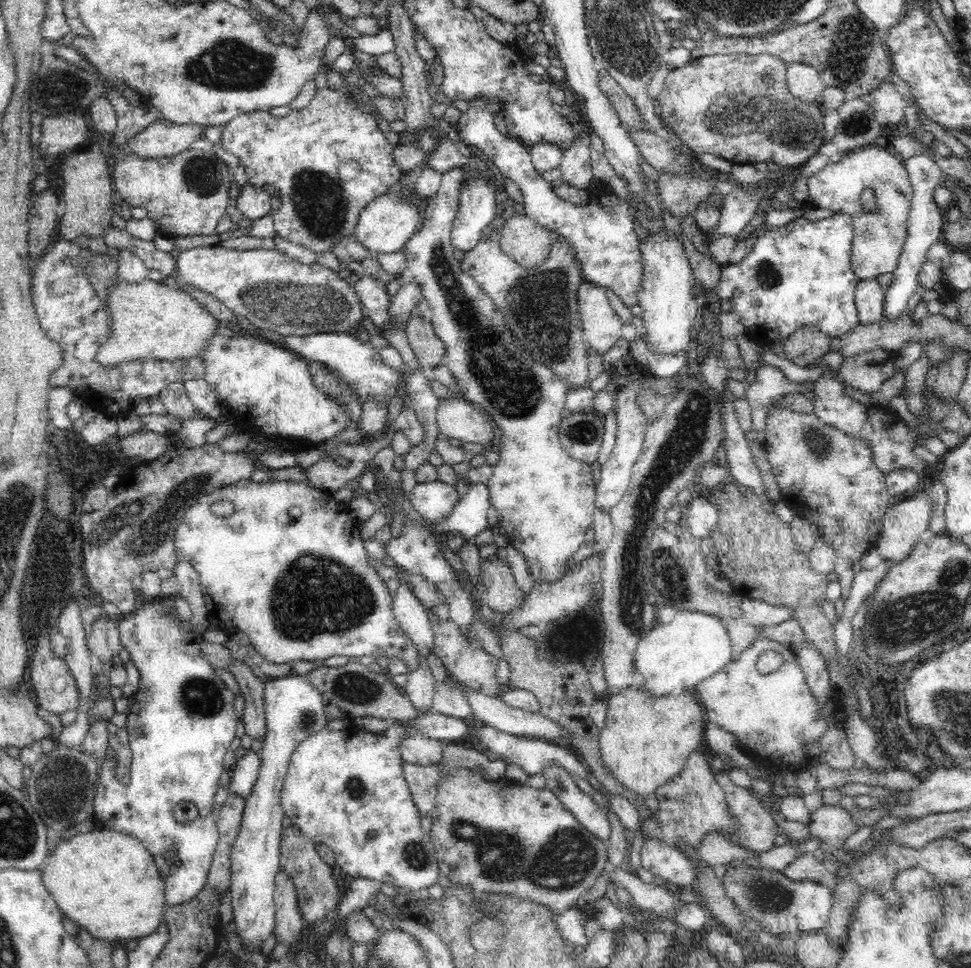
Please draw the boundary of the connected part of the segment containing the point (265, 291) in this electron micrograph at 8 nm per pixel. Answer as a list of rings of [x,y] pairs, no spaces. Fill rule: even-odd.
[[[219,244],[213,247],[195,247],[180,251],[175,259],[175,271],[162,280],[164,284],[178,290],[182,286],[191,286],[200,292],[211,294],[233,310],[237,316],[250,320],[259,330],[268,334],[282,334],[280,338],[284,338],[322,332],[354,333],[367,323],[355,285],[346,282],[338,273],[316,262],[306,265],[274,248],[236,250],[223,248]]]

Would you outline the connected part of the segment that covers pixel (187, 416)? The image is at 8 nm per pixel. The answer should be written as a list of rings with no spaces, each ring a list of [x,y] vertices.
[[[174,382],[170,384],[160,392],[158,399],[164,405],[164,410],[166,410],[163,415],[164,417],[179,419],[183,423],[186,420],[192,420],[199,416],[194,404],[186,395],[184,383]]]

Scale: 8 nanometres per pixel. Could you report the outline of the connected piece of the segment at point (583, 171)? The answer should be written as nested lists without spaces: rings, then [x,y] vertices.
[[[587,125],[581,126],[574,144],[563,152],[563,158],[559,164],[559,170],[562,172],[561,183],[576,186],[579,189],[587,189],[590,181],[594,179],[590,159],[591,133]]]

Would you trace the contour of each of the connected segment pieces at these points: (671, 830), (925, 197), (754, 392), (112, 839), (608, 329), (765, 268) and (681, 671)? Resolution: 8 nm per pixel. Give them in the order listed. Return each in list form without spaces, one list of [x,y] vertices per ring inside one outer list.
[[[702,750],[690,754],[680,774],[676,774],[666,784],[660,785],[655,794],[659,807],[654,810],[654,816],[643,818],[640,815],[639,819],[643,821],[645,842],[648,842],[649,838],[656,837],[674,848],[678,847],[678,844],[698,848],[702,838],[708,833],[734,834],[738,830],[738,821],[730,817],[724,791],[715,781],[712,768],[708,765]]]
[[[920,123],[920,132],[918,134],[908,134],[908,137],[920,141],[924,144],[924,152],[922,154],[916,154],[908,160],[903,160],[906,171],[909,173],[909,179],[912,185],[912,204],[910,208],[910,214],[908,214],[908,236],[904,240],[904,246],[902,248],[902,254],[900,255],[897,267],[893,270],[893,282],[891,286],[885,290],[885,301],[883,304],[883,316],[888,320],[896,320],[902,312],[906,311],[906,306],[910,302],[910,298],[916,292],[918,286],[920,286],[920,280],[918,280],[918,274],[920,274],[920,268],[922,264],[928,260],[928,248],[934,244],[934,242],[941,240],[942,227],[945,222],[942,218],[946,216],[946,212],[942,208],[938,208],[937,204],[934,204],[932,200],[933,190],[938,186],[938,183],[943,177],[943,172],[940,166],[933,161],[933,154],[936,153],[932,147],[932,142],[937,140],[932,133],[924,129]]]
[[[764,366],[757,371],[756,381],[746,390],[746,399],[752,408],[753,431],[764,431],[767,424],[767,412],[770,402],[780,396],[806,390],[815,392],[816,385],[812,381],[797,384],[788,381],[785,375],[774,366]]]
[[[96,827],[87,833],[72,836],[57,844],[42,866],[43,882],[50,895],[54,897],[64,917],[77,922],[94,938],[113,942],[124,939],[139,939],[152,934],[163,922],[167,908],[163,869],[150,852],[130,833]]]
[[[585,281],[578,288],[577,299],[583,339],[603,356],[620,340],[623,323],[606,297],[606,287]]]
[[[834,213],[828,218],[818,220],[816,222],[804,219],[804,217],[797,218],[794,221],[776,228],[776,230],[766,230],[755,240],[753,247],[749,254],[743,260],[736,264],[728,264],[723,266],[721,270],[721,277],[717,284],[717,296],[720,300],[722,298],[729,298],[734,303],[733,312],[738,314],[740,321],[744,325],[745,332],[753,340],[759,344],[770,344],[776,338],[784,340],[789,337],[795,330],[801,326],[815,325],[826,336],[833,339],[839,338],[850,332],[854,326],[858,326],[858,311],[855,303],[855,288],[857,285],[858,277],[853,273],[851,267],[851,242],[853,239],[853,220],[852,217],[844,213]]]
[[[679,611],[669,623],[657,620],[638,643],[634,658],[634,676],[644,680],[644,687],[654,698],[679,696],[683,692],[694,691],[702,680],[720,672],[728,662],[740,656],[733,650],[726,621],[718,615],[702,611]]]

